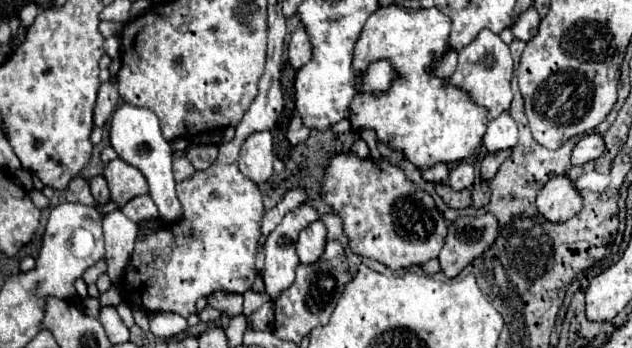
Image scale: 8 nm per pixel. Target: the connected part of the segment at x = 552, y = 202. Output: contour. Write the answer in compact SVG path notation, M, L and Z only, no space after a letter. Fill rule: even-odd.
M567 175L553 177L537 195L537 209L549 221L561 223L571 219L583 207L579 189Z

